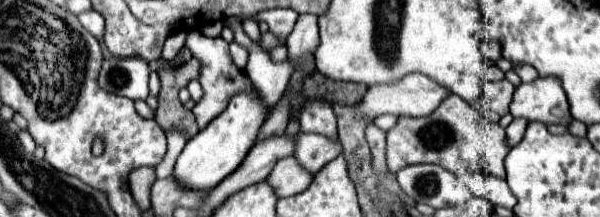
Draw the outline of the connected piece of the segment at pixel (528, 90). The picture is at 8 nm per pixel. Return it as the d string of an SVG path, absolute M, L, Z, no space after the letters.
M556 76L536 78L530 84L520 84L510 104L510 114L526 118L528 122L564 124L574 118L570 114L566 92Z

